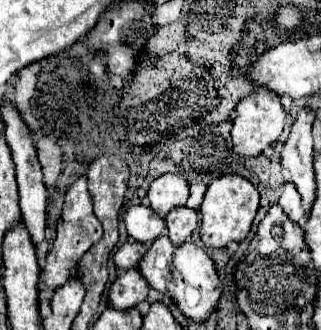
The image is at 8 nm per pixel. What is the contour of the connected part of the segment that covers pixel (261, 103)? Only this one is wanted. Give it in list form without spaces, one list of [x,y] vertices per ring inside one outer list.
[[[259,89],[247,97],[243,97],[237,103],[237,117],[233,121],[231,129],[231,141],[233,141],[233,151],[237,155],[259,155],[267,145],[275,143],[279,135],[283,133],[285,127],[285,111],[279,103],[279,95],[269,91],[269,89]]]

